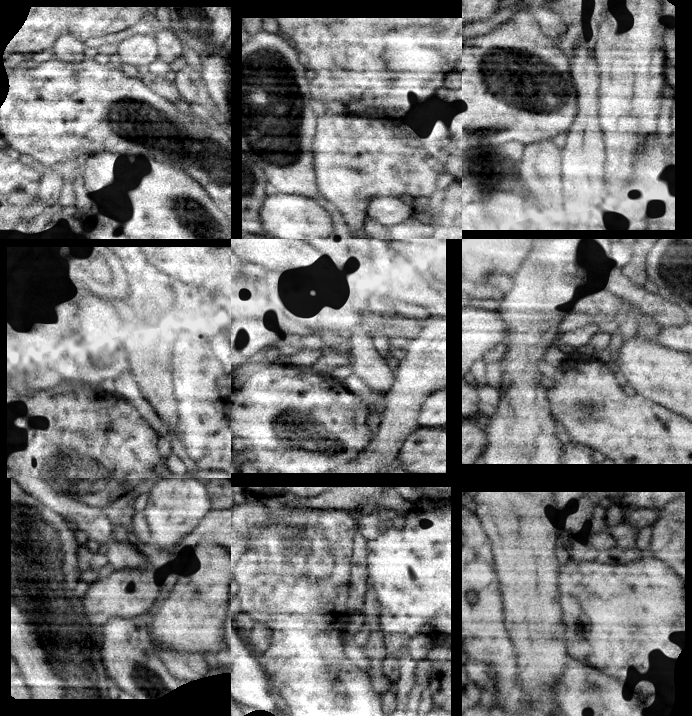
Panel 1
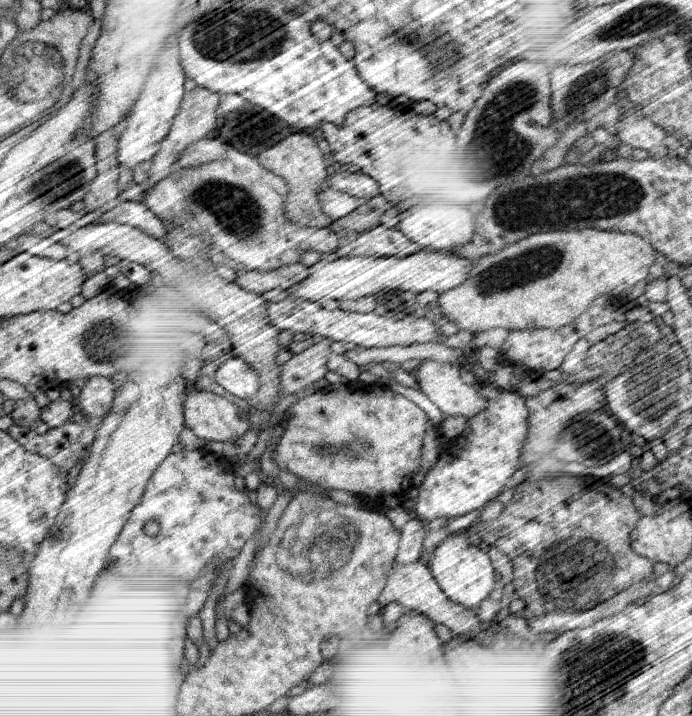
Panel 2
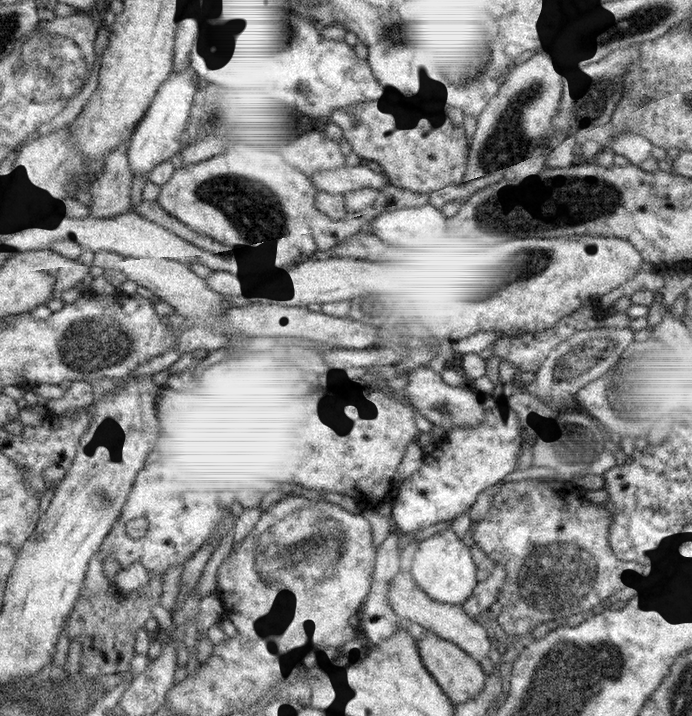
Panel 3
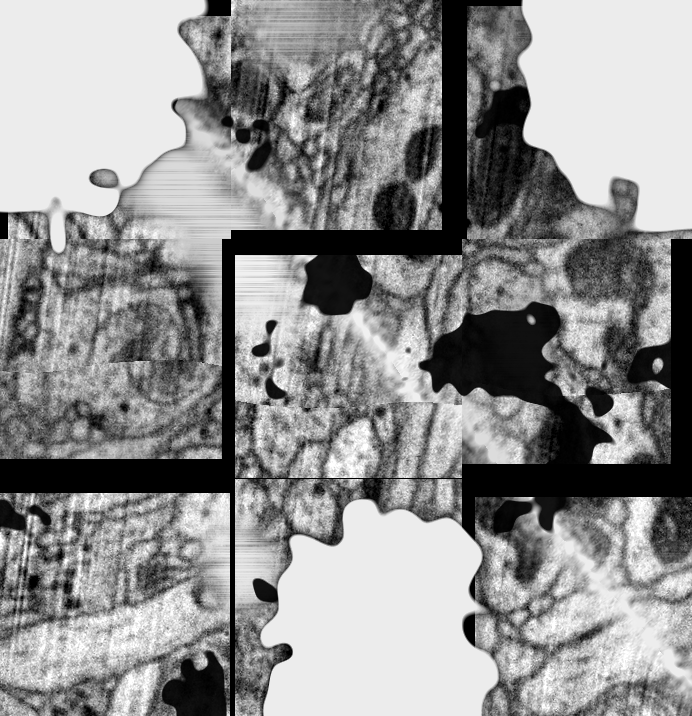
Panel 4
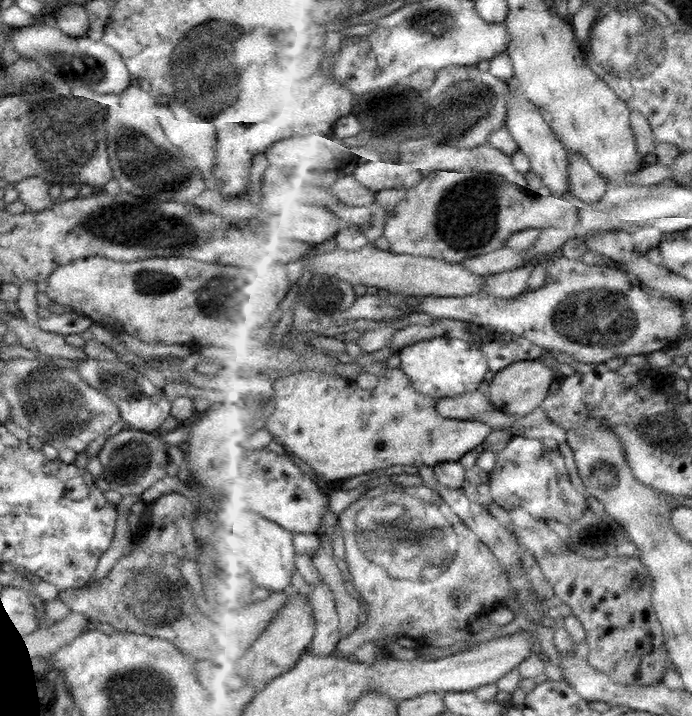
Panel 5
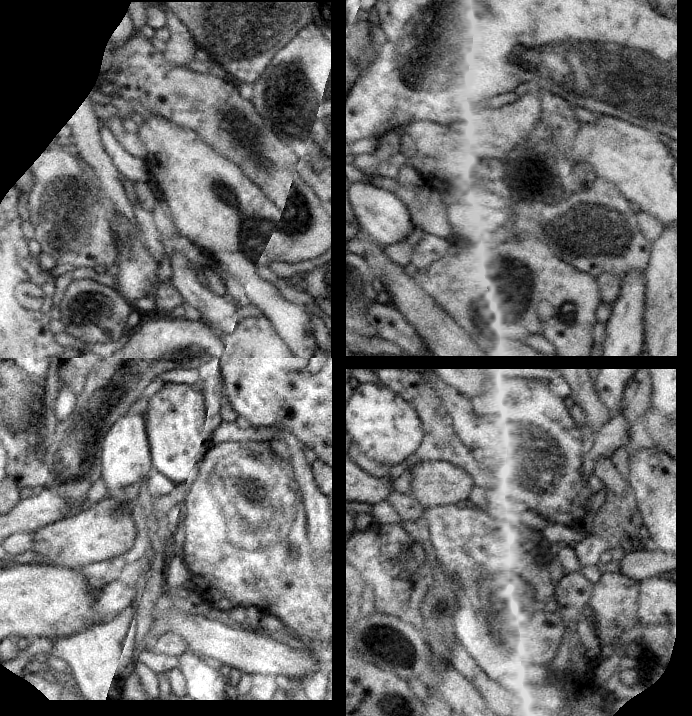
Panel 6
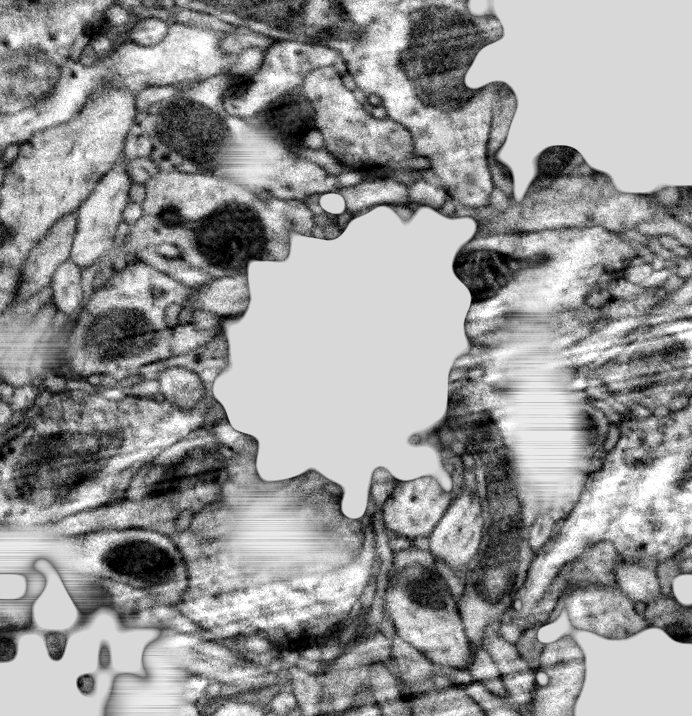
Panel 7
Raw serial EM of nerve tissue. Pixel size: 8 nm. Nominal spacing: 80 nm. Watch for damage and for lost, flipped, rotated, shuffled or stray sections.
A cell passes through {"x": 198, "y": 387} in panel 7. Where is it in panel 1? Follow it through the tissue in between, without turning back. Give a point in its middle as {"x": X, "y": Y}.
{"x": 427, "y": 452}

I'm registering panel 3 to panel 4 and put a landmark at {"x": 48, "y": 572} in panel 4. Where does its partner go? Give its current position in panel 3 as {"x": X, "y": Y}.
{"x": 101, "y": 662}

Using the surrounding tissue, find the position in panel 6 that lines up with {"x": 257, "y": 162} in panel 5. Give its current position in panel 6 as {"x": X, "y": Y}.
{"x": 392, "y": 118}

